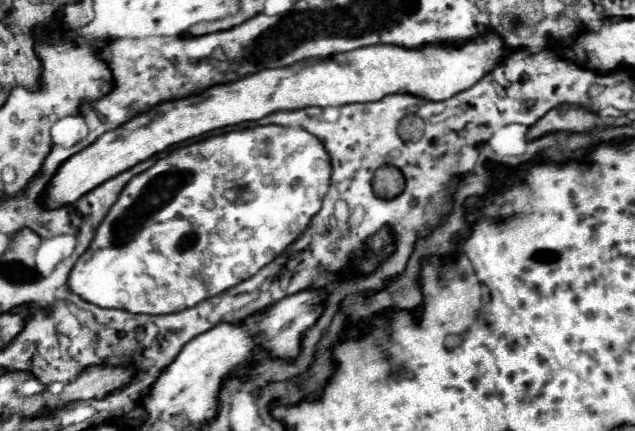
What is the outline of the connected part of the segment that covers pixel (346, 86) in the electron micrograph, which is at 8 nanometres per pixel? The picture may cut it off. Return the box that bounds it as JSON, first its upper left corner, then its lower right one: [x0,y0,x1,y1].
[38,30,506,210]

